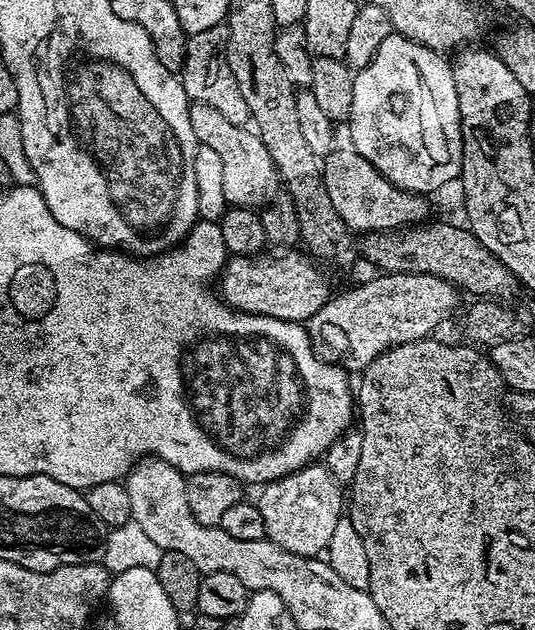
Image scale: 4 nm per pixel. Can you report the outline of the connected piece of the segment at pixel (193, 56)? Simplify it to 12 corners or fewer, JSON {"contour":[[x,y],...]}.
{"contour":[[224,22],[189,37],[180,79],[191,101],[250,120],[226,61]]}

